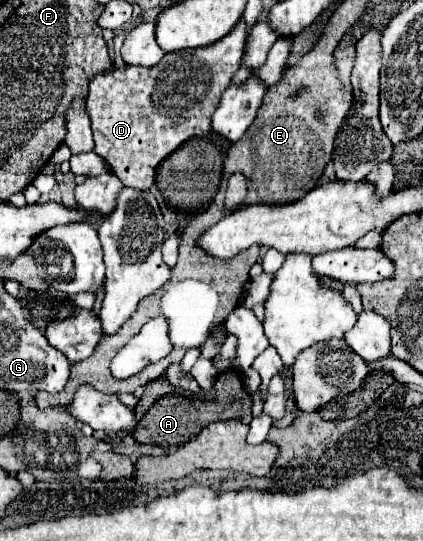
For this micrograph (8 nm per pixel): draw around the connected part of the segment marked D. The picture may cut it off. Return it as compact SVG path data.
M240 19L236 27L228 35L224 35L224 39L208 47L166 53L156 67L144 69L136 65L126 65L122 69L114 69L112 73L94 75L86 99L86 113L90 115L94 143L96 143L94 151L110 165L112 173L124 185L136 189L148 189L154 183L156 167L162 159L166 159L190 137L204 137L210 133L212 113L216 111L216 105L220 103L220 97L226 91L226 87L232 83L234 73L240 69L240 59L244 55L244 41L246 41L246 21Z

